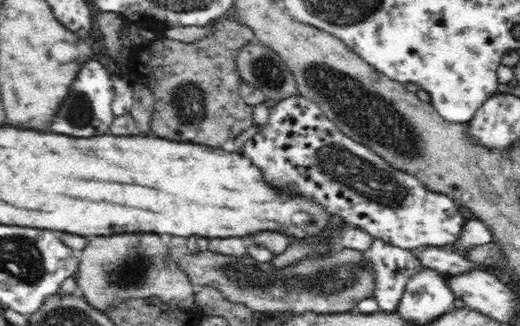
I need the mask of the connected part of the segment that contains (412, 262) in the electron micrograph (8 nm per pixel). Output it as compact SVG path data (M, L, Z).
M374 239L371 248L364 250L375 271L375 290L373 298L381 310L395 310L407 281L424 266L414 249L404 249Z

